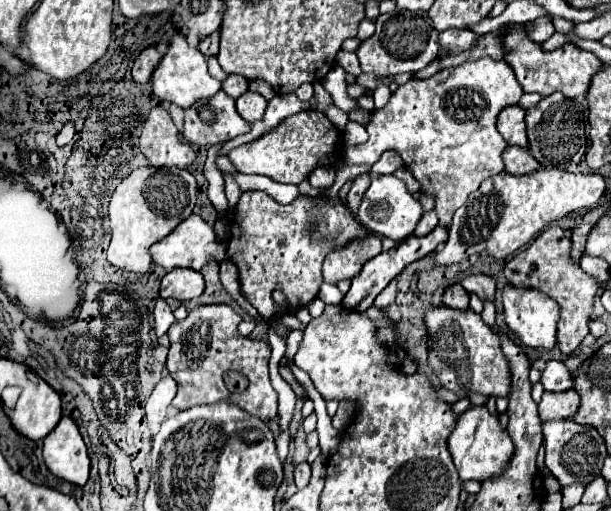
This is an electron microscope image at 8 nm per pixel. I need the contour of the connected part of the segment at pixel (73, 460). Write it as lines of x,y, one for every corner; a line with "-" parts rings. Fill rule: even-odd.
62,417
44,437
44,463
56,477
74,485
86,485
90,457
72,417

